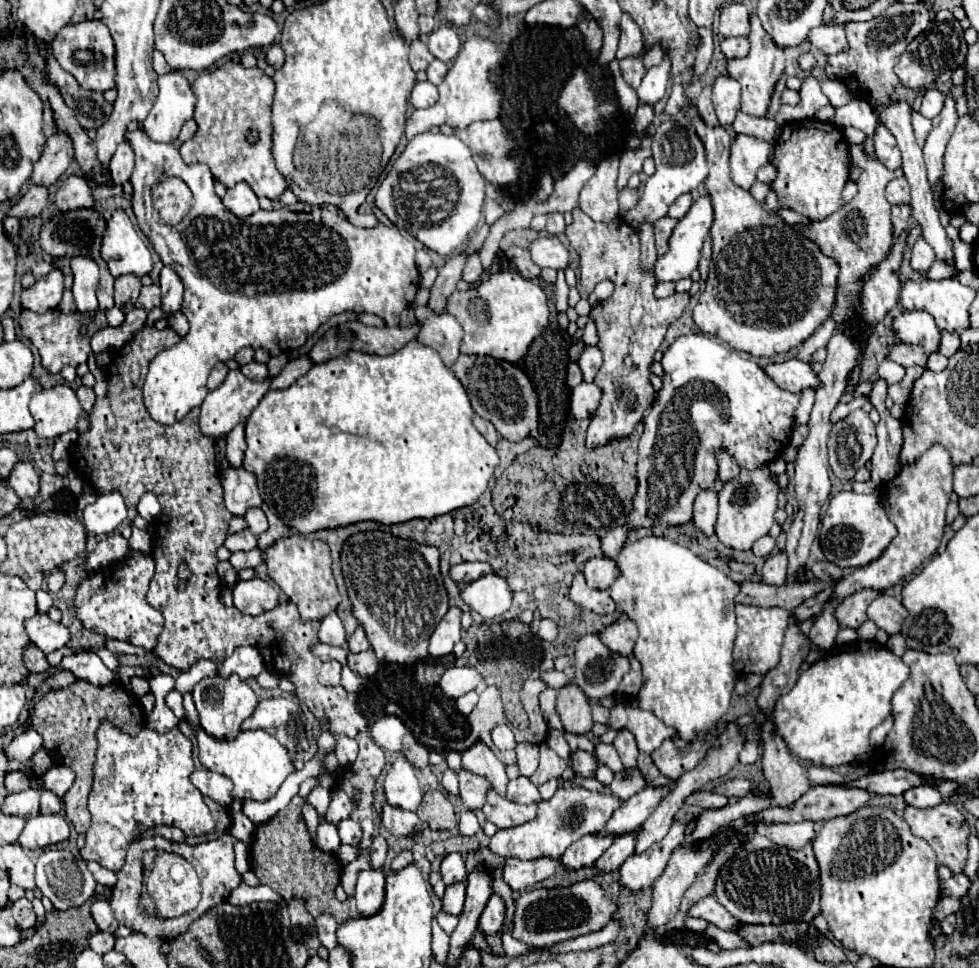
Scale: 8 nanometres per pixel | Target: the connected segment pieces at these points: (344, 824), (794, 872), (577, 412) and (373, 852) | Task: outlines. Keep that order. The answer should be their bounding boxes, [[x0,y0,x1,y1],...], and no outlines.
[[339,818,361,846],[715,832,819,924],[571,382,601,418],[369,836,387,868]]

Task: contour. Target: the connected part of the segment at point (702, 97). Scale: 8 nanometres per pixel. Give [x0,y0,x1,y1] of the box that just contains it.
[697,86,717,126]

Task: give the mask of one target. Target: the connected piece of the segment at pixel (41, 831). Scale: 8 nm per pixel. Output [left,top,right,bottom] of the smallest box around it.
[17,814,71,850]

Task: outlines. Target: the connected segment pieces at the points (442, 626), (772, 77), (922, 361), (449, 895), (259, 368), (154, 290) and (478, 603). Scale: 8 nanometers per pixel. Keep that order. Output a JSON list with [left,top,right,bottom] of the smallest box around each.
[[429,608,461,658],[725,14,785,118],[889,344,929,366],[443,882,465,916],[241,362,267,382],[135,284,161,310],[461,572,513,620]]

